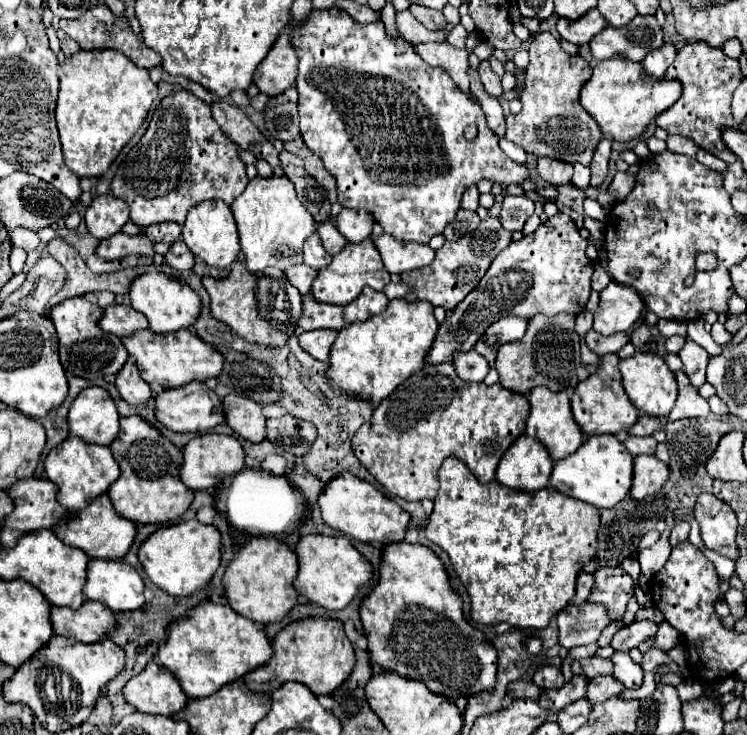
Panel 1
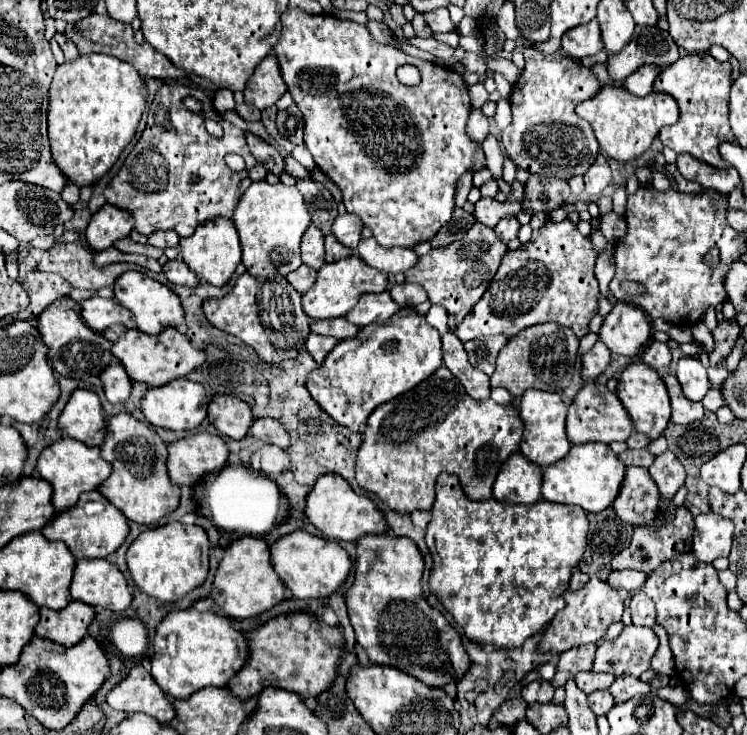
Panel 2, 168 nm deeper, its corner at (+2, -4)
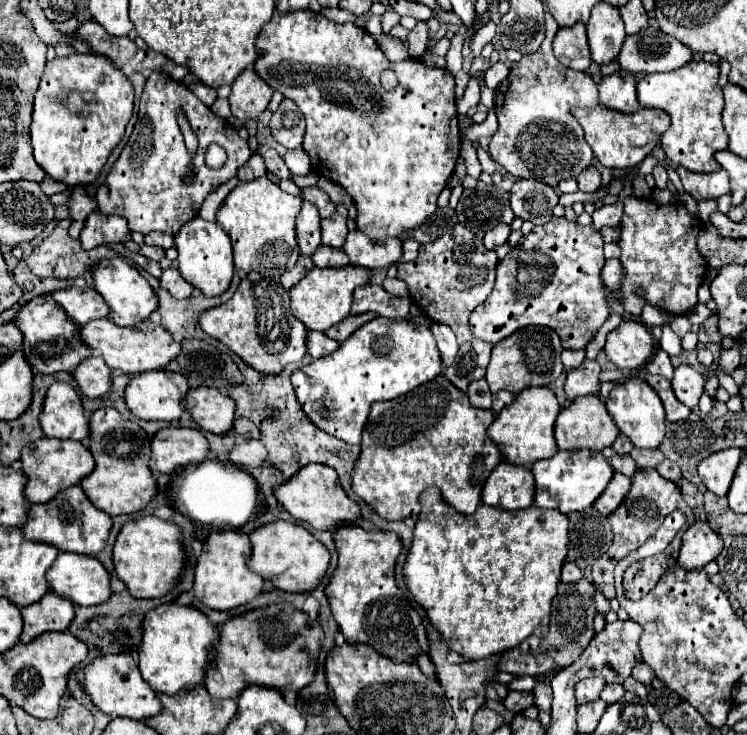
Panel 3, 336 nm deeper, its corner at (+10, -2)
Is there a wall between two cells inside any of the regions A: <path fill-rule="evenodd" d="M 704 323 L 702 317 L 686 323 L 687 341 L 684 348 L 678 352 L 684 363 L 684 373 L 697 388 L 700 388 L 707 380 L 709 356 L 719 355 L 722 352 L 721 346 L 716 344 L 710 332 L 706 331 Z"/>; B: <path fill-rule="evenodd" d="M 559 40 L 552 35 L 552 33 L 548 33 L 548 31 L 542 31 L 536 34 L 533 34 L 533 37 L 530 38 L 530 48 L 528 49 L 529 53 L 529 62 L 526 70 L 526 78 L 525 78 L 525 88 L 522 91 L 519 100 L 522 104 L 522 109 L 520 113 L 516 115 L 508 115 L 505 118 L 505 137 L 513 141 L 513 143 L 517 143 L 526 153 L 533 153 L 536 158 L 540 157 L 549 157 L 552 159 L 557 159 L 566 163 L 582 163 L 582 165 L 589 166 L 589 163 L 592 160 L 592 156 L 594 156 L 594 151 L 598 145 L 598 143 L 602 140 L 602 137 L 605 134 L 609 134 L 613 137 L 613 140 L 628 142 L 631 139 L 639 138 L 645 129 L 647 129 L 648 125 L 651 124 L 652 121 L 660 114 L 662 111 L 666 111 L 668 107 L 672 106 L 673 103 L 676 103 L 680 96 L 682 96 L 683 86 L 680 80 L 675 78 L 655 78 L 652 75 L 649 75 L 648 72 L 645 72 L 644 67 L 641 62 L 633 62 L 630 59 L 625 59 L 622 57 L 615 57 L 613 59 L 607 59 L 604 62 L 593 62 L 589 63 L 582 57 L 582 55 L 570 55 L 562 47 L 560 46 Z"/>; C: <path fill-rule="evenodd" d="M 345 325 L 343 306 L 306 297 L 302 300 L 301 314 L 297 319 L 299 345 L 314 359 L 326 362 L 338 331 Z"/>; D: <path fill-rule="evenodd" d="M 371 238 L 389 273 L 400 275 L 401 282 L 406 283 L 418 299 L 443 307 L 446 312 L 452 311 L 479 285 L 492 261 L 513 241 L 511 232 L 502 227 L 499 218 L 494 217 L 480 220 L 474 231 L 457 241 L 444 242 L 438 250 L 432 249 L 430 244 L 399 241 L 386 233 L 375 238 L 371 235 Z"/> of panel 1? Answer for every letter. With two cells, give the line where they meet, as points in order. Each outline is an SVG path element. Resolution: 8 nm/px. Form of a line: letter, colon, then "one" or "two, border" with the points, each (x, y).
A: two, border (687, 339), (689, 338), (697, 342), (709, 355)
B: two, border (592, 63), (592, 72), (581, 86), (579, 102), (604, 134)
C: two, border (298, 331), (311, 329), (335, 329), (337, 331)
D: two, border (435, 250), (434, 257), (428, 264), (407, 270), (400, 275)

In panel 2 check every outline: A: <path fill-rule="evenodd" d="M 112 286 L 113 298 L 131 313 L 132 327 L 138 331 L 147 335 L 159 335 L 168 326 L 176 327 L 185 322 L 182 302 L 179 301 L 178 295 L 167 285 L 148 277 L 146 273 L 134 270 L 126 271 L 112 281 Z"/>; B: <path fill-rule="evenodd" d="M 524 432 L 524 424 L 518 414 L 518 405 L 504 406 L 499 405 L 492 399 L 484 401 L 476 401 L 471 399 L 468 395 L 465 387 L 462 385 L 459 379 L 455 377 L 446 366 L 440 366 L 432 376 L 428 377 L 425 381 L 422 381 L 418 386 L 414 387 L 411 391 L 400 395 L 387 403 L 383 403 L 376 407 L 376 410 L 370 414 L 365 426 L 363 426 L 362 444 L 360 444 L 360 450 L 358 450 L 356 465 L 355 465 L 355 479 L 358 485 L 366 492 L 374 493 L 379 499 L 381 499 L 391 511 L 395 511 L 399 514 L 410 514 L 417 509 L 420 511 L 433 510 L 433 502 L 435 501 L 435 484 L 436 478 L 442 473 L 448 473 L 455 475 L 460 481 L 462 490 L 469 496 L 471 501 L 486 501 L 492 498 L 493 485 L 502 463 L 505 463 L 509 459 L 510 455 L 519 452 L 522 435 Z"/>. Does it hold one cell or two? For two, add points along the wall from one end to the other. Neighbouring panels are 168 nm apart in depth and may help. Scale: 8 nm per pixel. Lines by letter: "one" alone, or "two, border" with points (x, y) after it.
A: one
B: one

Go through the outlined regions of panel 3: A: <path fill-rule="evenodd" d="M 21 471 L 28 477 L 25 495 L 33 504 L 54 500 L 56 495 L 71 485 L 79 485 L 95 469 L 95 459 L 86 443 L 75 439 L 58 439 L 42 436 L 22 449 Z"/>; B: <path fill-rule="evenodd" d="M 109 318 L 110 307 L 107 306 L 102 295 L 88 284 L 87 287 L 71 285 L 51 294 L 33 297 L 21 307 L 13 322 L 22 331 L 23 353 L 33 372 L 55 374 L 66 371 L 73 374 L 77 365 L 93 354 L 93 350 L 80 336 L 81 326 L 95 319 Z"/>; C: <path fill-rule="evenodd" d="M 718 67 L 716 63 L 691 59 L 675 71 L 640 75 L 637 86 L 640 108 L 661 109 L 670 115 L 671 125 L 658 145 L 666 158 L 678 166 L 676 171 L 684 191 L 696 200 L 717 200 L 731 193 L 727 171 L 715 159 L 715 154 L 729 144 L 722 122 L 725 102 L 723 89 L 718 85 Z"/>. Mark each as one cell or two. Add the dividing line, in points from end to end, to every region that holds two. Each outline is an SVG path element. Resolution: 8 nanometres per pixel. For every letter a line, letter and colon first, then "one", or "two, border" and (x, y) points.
A: one
B: two, border (51, 294), (63, 308), (63, 311), (80, 326)
C: two, border (678, 166), (681, 165), (695, 172), (711, 172), (720, 169)

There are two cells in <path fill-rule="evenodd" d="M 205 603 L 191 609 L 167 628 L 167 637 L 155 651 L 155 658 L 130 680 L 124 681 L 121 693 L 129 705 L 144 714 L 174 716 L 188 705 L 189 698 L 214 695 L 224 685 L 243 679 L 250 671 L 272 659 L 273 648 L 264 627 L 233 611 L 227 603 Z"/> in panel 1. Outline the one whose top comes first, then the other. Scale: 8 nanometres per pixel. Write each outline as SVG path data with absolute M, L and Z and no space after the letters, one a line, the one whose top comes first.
M204 601L167 628L167 637L155 651L155 659L174 674L184 694L192 699L214 695L224 685L266 665L273 655L263 626L233 611L227 603Z
M155 658L141 673L124 681L121 693L140 713L167 717L183 711L189 700L174 674Z

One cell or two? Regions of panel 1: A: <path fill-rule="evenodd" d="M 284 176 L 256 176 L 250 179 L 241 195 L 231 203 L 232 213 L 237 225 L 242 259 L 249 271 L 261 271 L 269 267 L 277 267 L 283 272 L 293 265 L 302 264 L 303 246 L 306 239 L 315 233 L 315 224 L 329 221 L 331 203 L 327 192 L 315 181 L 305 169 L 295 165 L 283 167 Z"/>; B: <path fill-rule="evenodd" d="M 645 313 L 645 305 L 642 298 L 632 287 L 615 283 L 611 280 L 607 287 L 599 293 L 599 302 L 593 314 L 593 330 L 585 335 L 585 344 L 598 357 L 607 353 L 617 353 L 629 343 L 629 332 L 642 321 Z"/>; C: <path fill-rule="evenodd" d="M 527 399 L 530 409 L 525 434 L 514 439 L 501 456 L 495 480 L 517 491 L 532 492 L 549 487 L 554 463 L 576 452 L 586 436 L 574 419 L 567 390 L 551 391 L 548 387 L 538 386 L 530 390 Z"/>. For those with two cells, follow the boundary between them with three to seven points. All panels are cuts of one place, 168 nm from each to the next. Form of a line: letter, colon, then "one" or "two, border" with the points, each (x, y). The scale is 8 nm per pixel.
A: two, border (284, 176), (293, 185), (297, 199), (316, 222)
B: two, border (593, 330), (602, 334), (611, 334), (617, 330), (628, 332)
C: two, border (525, 434), (535, 436), (543, 444), (554, 462)

